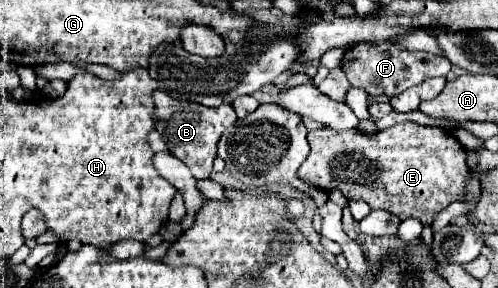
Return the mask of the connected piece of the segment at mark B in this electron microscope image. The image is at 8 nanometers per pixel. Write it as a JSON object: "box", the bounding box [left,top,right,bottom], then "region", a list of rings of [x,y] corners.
{"box":[153,89,237,179],"region":[[[161,89],[153,91],[153,103],[155,103],[155,129],[161,133],[167,151],[181,159],[191,169],[195,179],[209,179],[213,171],[213,159],[217,157],[217,143],[223,131],[237,121],[233,107],[227,103],[219,107],[203,107],[199,103],[173,99],[165,95]]]}

